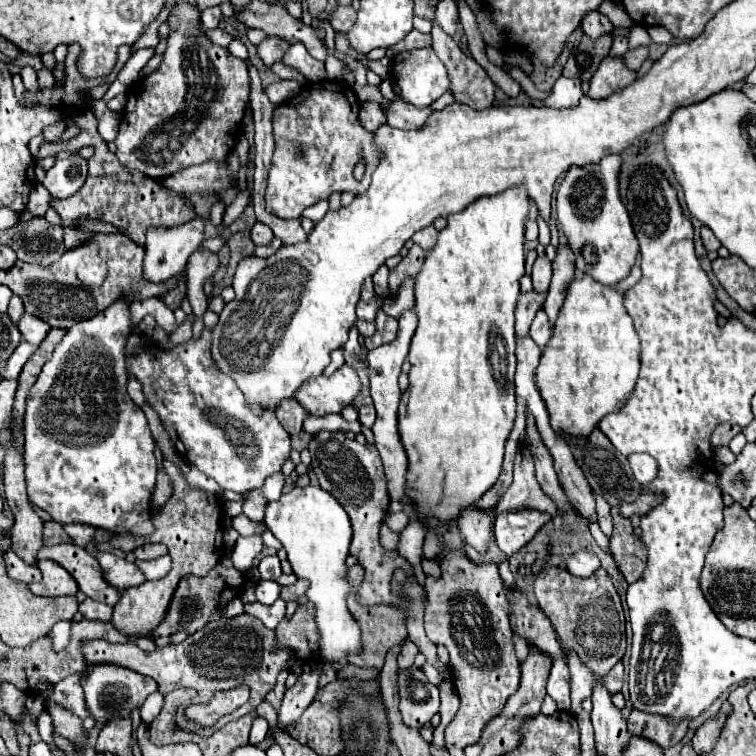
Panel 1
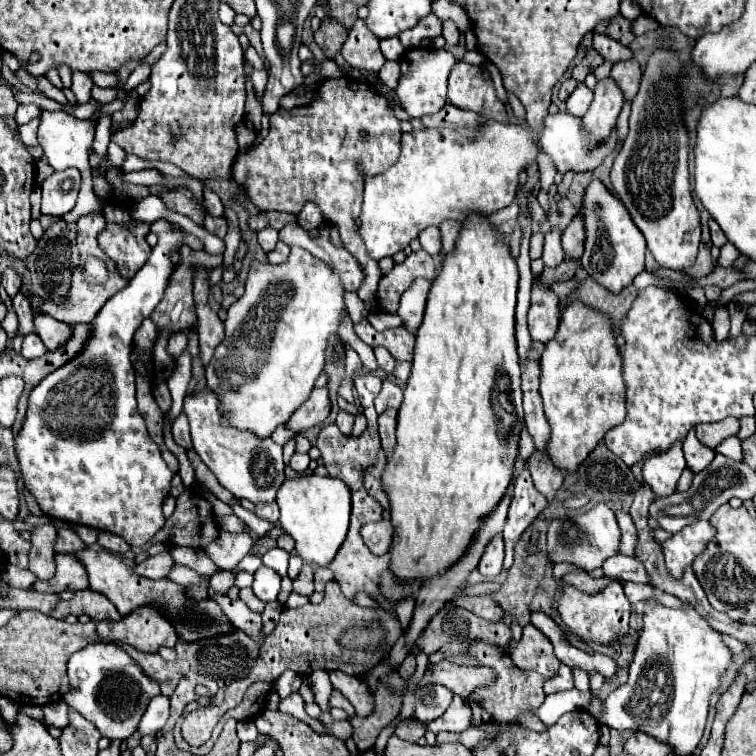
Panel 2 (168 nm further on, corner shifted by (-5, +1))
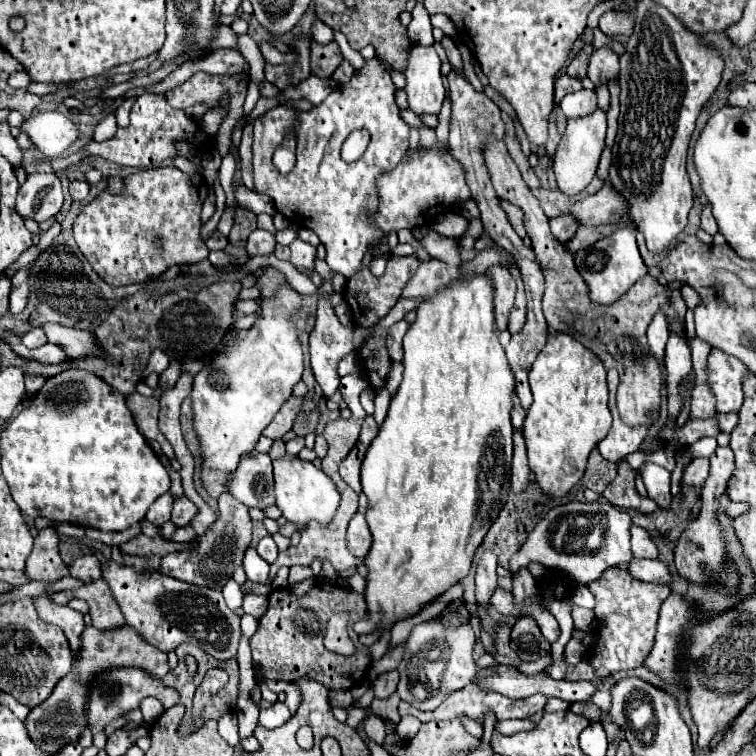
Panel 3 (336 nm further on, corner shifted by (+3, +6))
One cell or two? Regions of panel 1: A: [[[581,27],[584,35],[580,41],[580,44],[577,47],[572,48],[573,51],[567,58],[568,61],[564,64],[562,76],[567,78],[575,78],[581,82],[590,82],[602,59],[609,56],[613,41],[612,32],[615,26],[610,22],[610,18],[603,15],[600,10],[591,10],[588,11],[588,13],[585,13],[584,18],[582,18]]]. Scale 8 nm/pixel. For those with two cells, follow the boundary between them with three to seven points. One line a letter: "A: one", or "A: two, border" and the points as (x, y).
A: two, border (584, 34), (592, 37), (597, 37), (604, 32), (612, 34)

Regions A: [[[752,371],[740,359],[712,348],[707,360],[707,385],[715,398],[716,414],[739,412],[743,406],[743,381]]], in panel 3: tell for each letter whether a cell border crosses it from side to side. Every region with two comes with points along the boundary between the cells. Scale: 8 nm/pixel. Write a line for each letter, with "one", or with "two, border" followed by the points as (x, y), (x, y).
A: one

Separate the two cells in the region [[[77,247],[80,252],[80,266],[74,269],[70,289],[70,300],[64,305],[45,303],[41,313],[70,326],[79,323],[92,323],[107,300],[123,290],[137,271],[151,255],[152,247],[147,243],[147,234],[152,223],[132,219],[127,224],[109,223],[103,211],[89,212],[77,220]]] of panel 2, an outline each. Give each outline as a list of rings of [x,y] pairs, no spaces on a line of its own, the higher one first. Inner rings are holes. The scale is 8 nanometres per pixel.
[[[103,211],[89,212],[77,220],[77,247],[80,252],[80,266],[74,269],[70,289],[70,300],[64,305],[52,305],[45,303],[40,309],[41,313],[48,314],[56,320],[66,322],[70,326],[79,323],[92,323],[99,311],[102,311],[107,300],[127,286],[128,281],[116,273],[115,262],[101,250],[97,236],[99,231],[106,225]]]
[[[132,219],[127,224],[109,223],[99,231],[97,241],[101,250],[115,262],[116,273],[131,281],[151,255],[147,234],[152,223]]]

